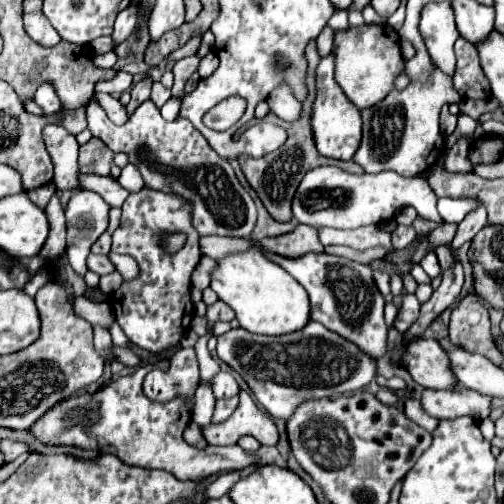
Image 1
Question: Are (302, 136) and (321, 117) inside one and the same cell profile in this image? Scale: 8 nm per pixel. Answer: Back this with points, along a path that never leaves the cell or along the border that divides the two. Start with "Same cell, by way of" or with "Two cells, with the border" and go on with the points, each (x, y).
Two cells, with the border (313, 99), (312, 130), (318, 152), (328, 158), (343, 161), (353, 160)

